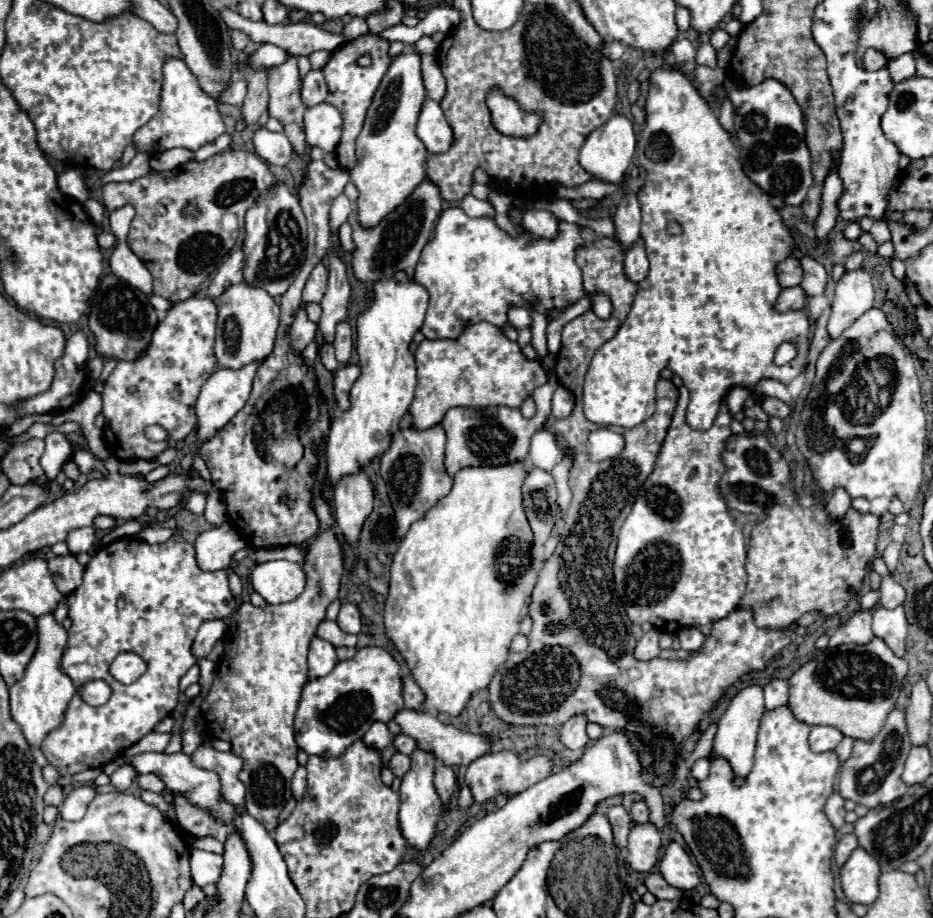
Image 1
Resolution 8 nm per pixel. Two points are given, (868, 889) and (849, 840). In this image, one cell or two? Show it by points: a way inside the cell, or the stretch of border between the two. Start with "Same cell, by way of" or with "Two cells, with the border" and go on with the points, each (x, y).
Two cells, with the border (837, 869), (844, 866), (852, 851), (858, 847)

